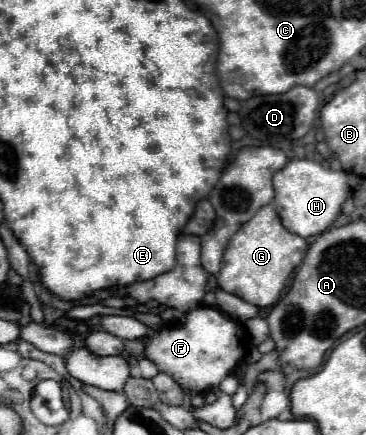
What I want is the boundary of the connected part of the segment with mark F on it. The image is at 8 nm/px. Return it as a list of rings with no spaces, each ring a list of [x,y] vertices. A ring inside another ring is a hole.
[[[199,306],[193,312],[187,312],[183,324],[179,324],[175,328],[161,328],[161,330],[157,330],[149,338],[149,344],[145,348],[145,358],[155,362],[161,372],[173,376],[173,380],[177,380],[177,384],[181,384],[183,392],[203,394],[209,388],[217,388],[225,380],[225,376],[235,372],[235,368],[241,364],[241,360],[245,356],[245,348],[247,348],[247,332],[245,332],[241,322],[229,318],[219,308]]]

